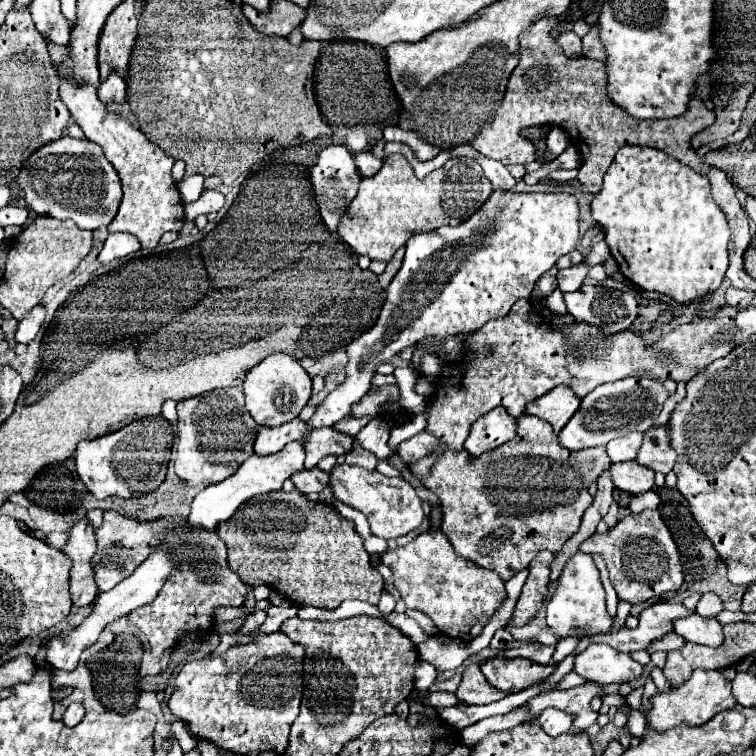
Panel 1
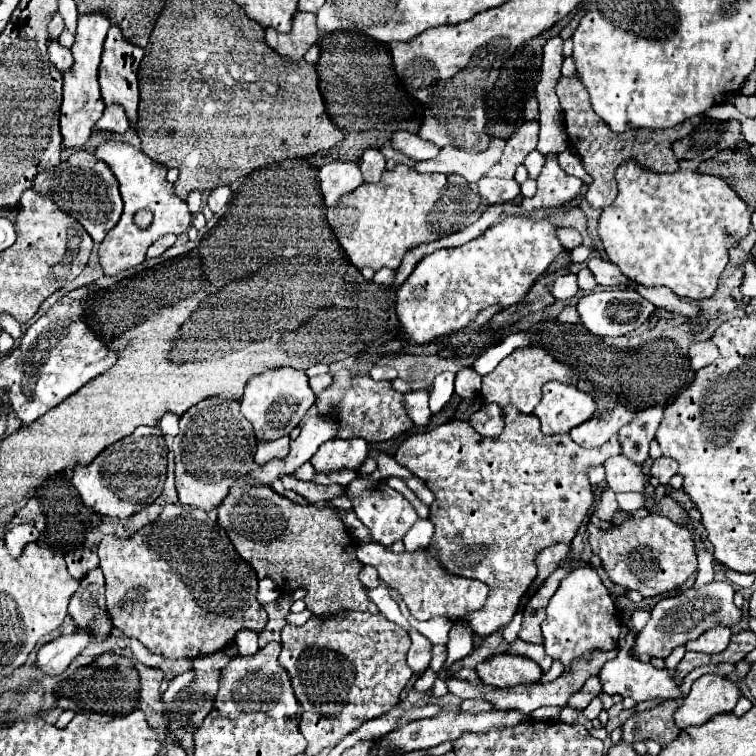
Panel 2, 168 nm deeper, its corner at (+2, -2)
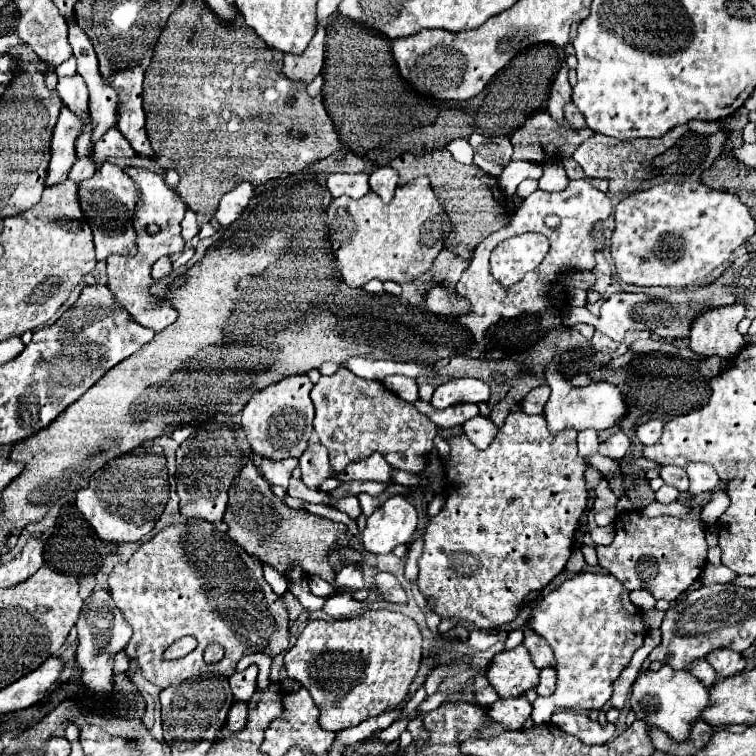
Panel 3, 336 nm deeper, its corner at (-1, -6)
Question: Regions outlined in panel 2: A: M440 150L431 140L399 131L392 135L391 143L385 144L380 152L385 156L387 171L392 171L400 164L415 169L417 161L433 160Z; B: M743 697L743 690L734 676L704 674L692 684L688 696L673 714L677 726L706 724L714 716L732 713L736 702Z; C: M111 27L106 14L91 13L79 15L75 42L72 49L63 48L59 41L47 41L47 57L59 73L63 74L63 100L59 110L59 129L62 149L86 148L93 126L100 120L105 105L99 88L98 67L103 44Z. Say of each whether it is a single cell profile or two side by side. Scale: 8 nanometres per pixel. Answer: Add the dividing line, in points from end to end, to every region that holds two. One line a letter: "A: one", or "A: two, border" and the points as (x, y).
A: two, border (391, 143), (393, 148), (402, 151), (416, 161)
B: one
C: two, border (71, 49), (70, 53), (73, 57), (72, 69), (63, 74)

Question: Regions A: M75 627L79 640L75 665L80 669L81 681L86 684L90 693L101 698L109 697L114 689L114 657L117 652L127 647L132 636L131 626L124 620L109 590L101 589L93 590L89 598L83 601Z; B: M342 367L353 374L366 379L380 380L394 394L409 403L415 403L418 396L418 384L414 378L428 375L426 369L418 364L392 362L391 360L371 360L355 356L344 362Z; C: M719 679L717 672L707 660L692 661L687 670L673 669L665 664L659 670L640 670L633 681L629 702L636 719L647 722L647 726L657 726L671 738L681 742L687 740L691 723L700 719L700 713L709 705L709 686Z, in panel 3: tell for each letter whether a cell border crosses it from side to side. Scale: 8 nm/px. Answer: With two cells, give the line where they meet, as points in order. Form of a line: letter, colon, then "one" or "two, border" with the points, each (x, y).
A: one
B: two, border (413, 379), (401, 374), (392, 374), (385, 376), (381, 380)
C: two, border (686, 670), (697, 678), (708, 686)

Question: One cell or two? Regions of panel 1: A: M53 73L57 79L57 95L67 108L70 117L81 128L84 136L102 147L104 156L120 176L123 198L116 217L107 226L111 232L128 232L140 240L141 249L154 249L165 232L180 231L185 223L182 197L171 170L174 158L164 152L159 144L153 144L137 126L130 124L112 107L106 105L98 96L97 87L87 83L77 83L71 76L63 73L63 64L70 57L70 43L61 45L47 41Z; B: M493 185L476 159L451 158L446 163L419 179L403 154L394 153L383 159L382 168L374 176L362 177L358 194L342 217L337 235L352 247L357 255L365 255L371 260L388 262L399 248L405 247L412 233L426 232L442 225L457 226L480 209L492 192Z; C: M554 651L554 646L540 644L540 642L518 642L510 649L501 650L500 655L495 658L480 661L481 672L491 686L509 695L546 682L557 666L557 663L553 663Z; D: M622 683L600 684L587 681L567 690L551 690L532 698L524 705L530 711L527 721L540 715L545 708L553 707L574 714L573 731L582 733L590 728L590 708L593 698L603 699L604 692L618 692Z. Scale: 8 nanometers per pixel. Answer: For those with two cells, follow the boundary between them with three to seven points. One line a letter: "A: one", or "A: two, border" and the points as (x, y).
A: one
B: one
C: two, border (500, 653), (503, 657), (524, 657), (537, 663), (552, 663)
D: one

